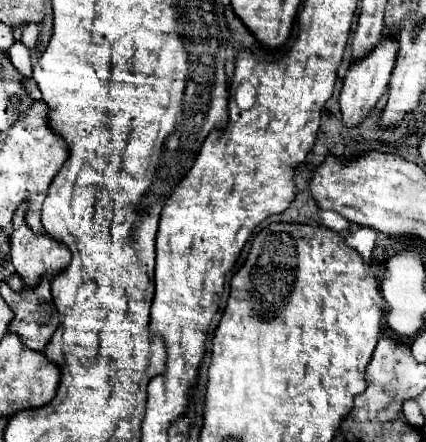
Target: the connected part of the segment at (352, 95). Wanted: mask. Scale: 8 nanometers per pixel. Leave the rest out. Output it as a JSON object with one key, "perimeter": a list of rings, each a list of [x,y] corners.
{"perimeter":[[[392,36],[384,38],[366,58],[354,62],[344,78],[344,86],[340,92],[340,112],[342,112],[342,124],[346,128],[356,128],[378,104],[378,100],[386,94],[388,90],[388,80],[396,62],[396,52],[398,52],[398,40]]]}

